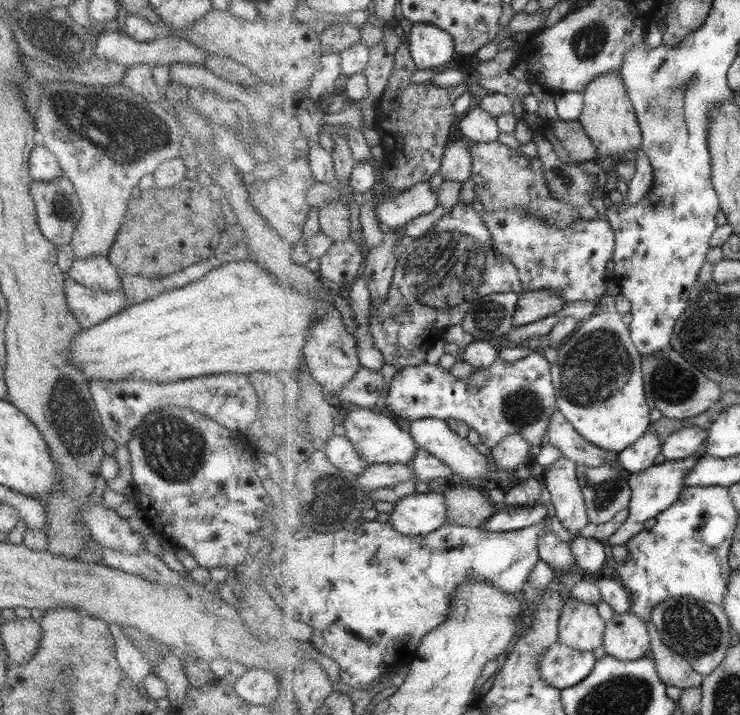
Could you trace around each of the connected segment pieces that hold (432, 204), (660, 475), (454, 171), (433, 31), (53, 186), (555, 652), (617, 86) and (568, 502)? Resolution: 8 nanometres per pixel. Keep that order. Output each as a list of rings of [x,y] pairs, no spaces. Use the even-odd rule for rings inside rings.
[[[429,182],[415,184],[392,200],[377,200],[378,219],[391,230],[405,228],[408,222],[429,214],[440,205],[438,192],[433,192]]]
[[[691,456],[684,460],[665,461],[660,465],[654,465],[649,470],[631,474],[629,485],[632,489],[632,500],[628,508],[630,510],[629,518],[610,539],[605,540],[605,543],[608,546],[627,544],[631,538],[635,538],[639,532],[645,530],[643,524],[647,520],[657,518],[659,514],[674,506],[675,502],[679,501],[683,490],[686,490],[687,474],[698,465],[700,459],[700,456]]]
[[[456,134],[448,142],[439,173],[444,181],[463,184],[472,178],[472,168],[471,148],[467,146],[467,142],[463,138],[459,138]]]
[[[430,23],[414,24],[410,31],[410,51],[417,68],[439,68],[453,60],[454,37]]]
[[[61,174],[59,178],[51,180],[51,182],[29,182],[29,195],[33,199],[35,207],[36,222],[41,231],[41,235],[55,246],[69,244],[71,234],[79,223],[81,216],[81,206],[79,198],[75,196],[73,184],[65,174]]]
[[[561,641],[539,655],[543,678],[561,690],[585,681],[593,672],[597,661],[597,656],[592,651],[575,649]]]
[[[622,72],[601,74],[587,86],[583,94],[584,108],[579,120],[598,147],[598,154],[617,160],[622,155],[630,156],[635,149],[642,148],[642,127],[639,126],[634,102],[630,100]]]
[[[562,455],[540,473],[552,496],[555,514],[563,521],[567,531],[573,533],[573,539],[577,539],[581,529],[590,523],[579,483],[578,465]]]

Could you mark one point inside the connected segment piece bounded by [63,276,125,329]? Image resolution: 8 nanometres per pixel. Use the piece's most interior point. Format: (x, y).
(88, 306)

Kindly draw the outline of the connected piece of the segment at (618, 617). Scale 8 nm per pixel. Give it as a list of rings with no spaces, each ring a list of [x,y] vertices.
[[[635,613],[617,614],[606,622],[604,648],[619,660],[639,660],[650,655],[652,640],[647,621]]]

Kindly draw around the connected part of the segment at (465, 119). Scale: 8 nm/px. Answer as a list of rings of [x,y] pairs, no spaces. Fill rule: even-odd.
[[[475,107],[460,119],[461,133],[475,142],[495,142],[499,140],[497,117],[483,107]]]

